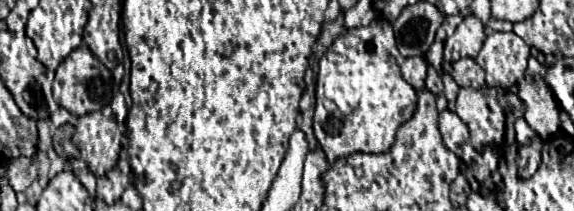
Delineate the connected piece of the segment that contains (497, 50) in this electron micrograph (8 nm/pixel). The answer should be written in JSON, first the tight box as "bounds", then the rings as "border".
{"bounds":[477,32,529,86],"border":[[[489,32],[477,56],[487,84],[513,86],[527,68],[529,46],[515,32]]]}

